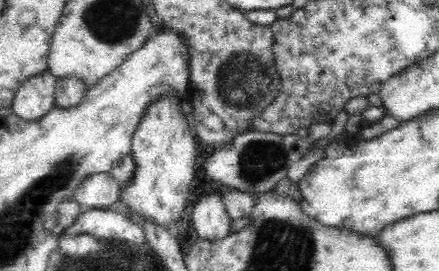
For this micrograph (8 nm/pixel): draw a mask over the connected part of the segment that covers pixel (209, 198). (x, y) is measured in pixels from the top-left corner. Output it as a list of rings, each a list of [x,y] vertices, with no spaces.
[[[205,195],[193,202],[192,224],[198,239],[219,243],[231,235],[231,216],[219,195]]]

